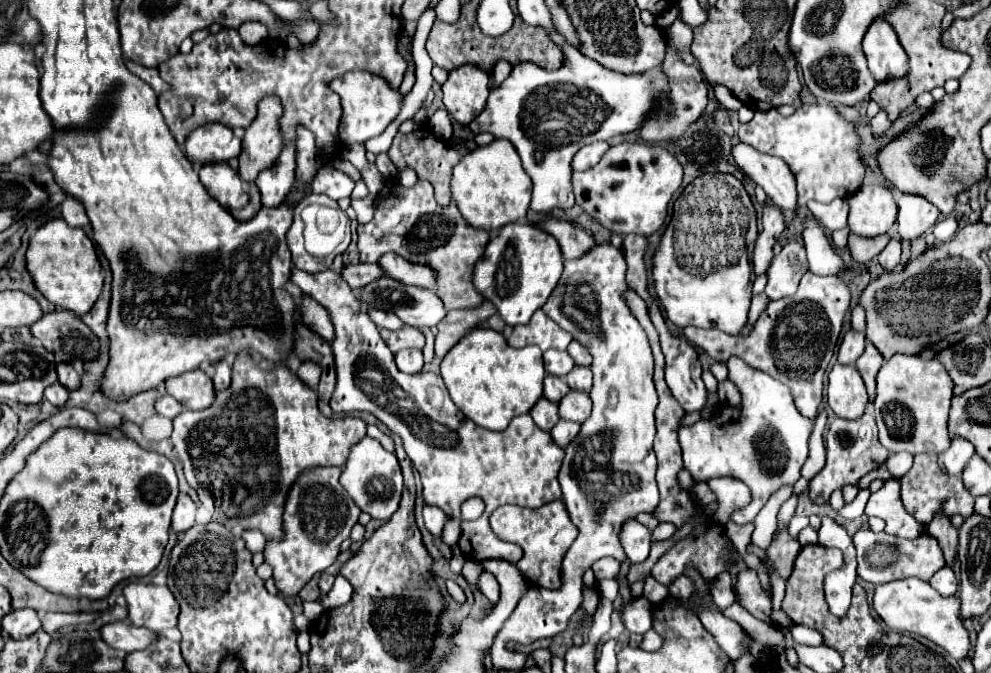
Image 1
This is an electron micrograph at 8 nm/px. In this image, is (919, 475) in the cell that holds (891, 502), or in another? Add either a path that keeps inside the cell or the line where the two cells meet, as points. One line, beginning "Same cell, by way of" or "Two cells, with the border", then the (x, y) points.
Two cells, with the border (899, 480), (900, 496), (901, 501), (903, 502), (903, 507), (908, 511), (908, 514), (911, 514), (919, 523), (921, 523), (921, 525), (926, 526)

